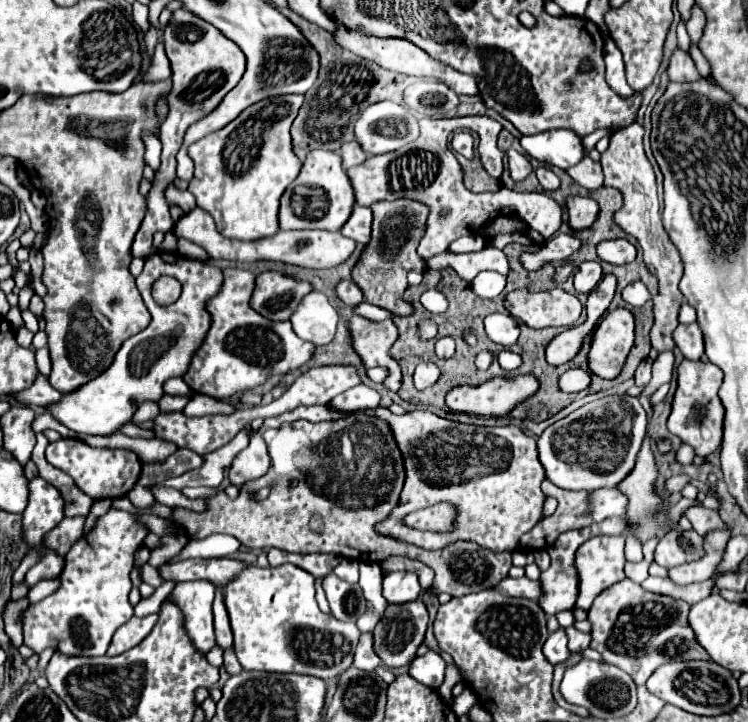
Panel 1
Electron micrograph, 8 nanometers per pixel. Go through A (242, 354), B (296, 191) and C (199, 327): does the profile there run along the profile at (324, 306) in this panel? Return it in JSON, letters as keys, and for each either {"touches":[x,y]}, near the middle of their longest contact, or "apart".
{"A":{"touches":[301,337]},"B":"apart","C":"apart"}

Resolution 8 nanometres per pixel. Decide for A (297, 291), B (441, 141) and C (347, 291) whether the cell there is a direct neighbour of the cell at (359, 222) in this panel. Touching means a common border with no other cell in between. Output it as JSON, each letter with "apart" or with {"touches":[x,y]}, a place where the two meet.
{"A":"apart","B":{"touches":[362,205]},"C":"apart"}

